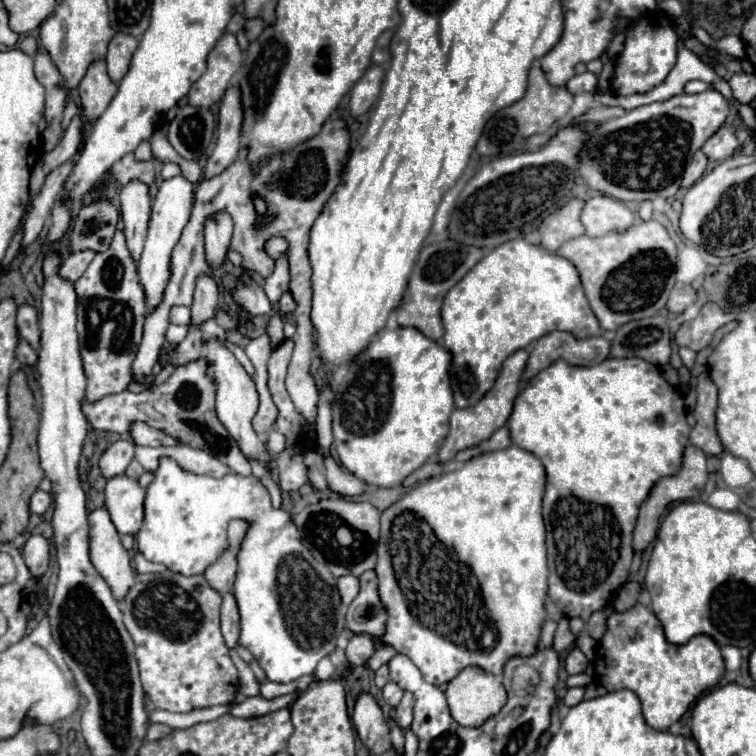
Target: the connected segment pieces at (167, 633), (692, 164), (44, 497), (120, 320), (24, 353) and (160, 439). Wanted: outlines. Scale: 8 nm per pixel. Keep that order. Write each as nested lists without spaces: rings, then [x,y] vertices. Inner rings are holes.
[[[164,571],[160,575],[136,575],[136,583],[122,603],[122,613],[124,625],[136,643],[142,687],[156,709],[188,713],[198,707],[234,701],[238,691],[238,671],[220,633],[220,605],[222,595],[216,595],[216,591],[208,587],[204,575],[184,577],[172,571]]]
[[[696,151],[696,155],[692,156],[684,168],[684,175],[681,176],[681,187],[688,189],[690,185],[694,185],[702,177],[706,163],[708,163],[706,155],[702,151]]]
[[[38,489],[30,499],[30,511],[36,515],[42,515],[48,511],[48,507],[50,507],[50,493]]]
[[[116,231],[110,249],[96,255],[74,287],[78,293],[80,353],[88,379],[86,399],[96,401],[104,393],[120,393],[132,383],[132,361],[138,351],[138,341],[142,341],[144,291],[140,291],[136,261],[126,247],[122,231]]]
[[[20,339],[18,343],[18,351],[16,351],[16,359],[24,365],[30,365],[30,367],[36,367],[36,361],[38,361],[38,353],[24,341]]]
[[[136,421],[130,425],[130,437],[136,445],[150,445],[150,447],[160,447],[160,445],[178,445],[176,439],[164,435],[162,431],[156,431],[154,427]]]

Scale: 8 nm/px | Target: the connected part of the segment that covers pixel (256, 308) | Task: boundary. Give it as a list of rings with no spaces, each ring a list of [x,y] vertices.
[[[248,275],[242,277],[242,285],[234,291],[234,301],[246,309],[252,317],[258,317],[258,315],[270,315],[272,311],[272,305],[268,301],[268,297],[264,295],[264,289],[252,281]]]

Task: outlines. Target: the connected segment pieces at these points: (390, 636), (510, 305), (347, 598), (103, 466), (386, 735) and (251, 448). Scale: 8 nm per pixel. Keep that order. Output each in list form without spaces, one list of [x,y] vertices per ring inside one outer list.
[[[510,445],[504,451],[484,453],[480,457],[470,459],[460,469],[448,471],[440,477],[432,477],[422,485],[416,485],[402,499],[390,505],[382,513],[382,531],[378,539],[378,563],[376,573],[380,581],[380,599],[384,607],[388,607],[388,623],[386,633],[378,639],[380,643],[392,645],[398,653],[408,655],[414,665],[420,669],[424,679],[432,685],[442,685],[452,681],[464,667],[480,667],[492,675],[502,675],[508,659],[520,655],[530,657],[538,651],[540,645],[540,629],[546,621],[544,599],[548,593],[548,565],[546,565],[546,529],[542,521],[542,495],[546,485],[544,465],[530,453],[516,445]]]
[[[526,239],[502,243],[468,271],[444,297],[442,323],[442,345],[454,355],[450,379],[458,409],[476,405],[492,389],[502,363],[536,339],[552,331],[568,331],[576,339],[604,333],[582,291],[576,267]]]
[[[344,575],[344,577],[338,579],[338,591],[342,595],[342,603],[350,605],[354,601],[354,597],[358,595],[358,591],[360,591],[360,583],[354,575]]]
[[[116,441],[112,443],[100,457],[98,467],[100,467],[100,475],[104,479],[112,479],[116,475],[122,475],[128,467],[128,463],[134,457],[134,443],[132,441]]]
[[[360,693],[356,699],[356,707],[352,713],[354,727],[358,731],[358,737],[368,747],[370,753],[380,755],[392,749],[390,741],[390,727],[384,719],[384,713],[378,705],[378,701],[370,693]]]
[[[206,339],[204,341],[204,357],[208,359],[210,367],[208,373],[216,379],[218,391],[216,391],[216,413],[220,423],[226,427],[226,431],[230,433],[230,437],[238,443],[240,451],[250,457],[256,459],[258,463],[270,463],[274,457],[270,455],[270,451],[266,449],[266,443],[262,437],[256,435],[256,431],[252,429],[252,419],[258,411],[258,391],[254,385],[254,379],[244,371],[244,367],[236,361],[236,357],[222,345],[222,339]]]

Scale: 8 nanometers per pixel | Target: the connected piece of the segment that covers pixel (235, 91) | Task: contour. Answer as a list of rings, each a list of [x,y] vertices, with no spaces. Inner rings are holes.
[[[230,87],[224,93],[224,105],[220,105],[218,115],[218,139],[214,153],[210,155],[206,167],[204,167],[204,179],[212,179],[220,175],[230,163],[234,163],[238,151],[240,151],[240,129],[242,129],[242,99],[240,99],[240,87]]]

